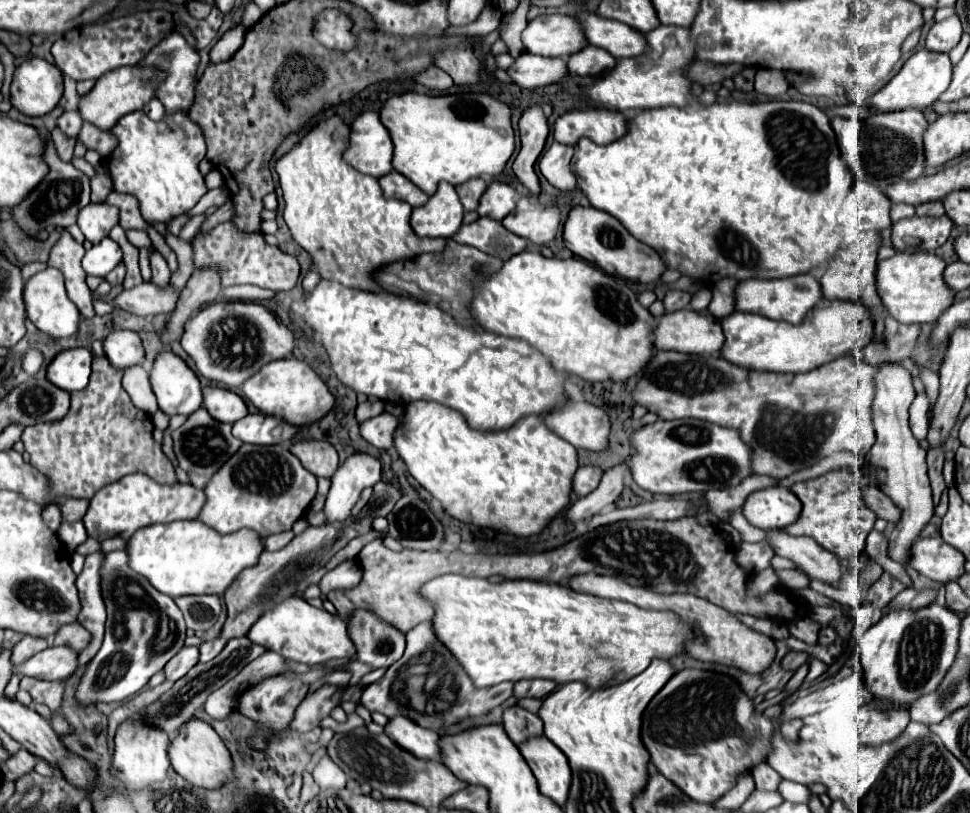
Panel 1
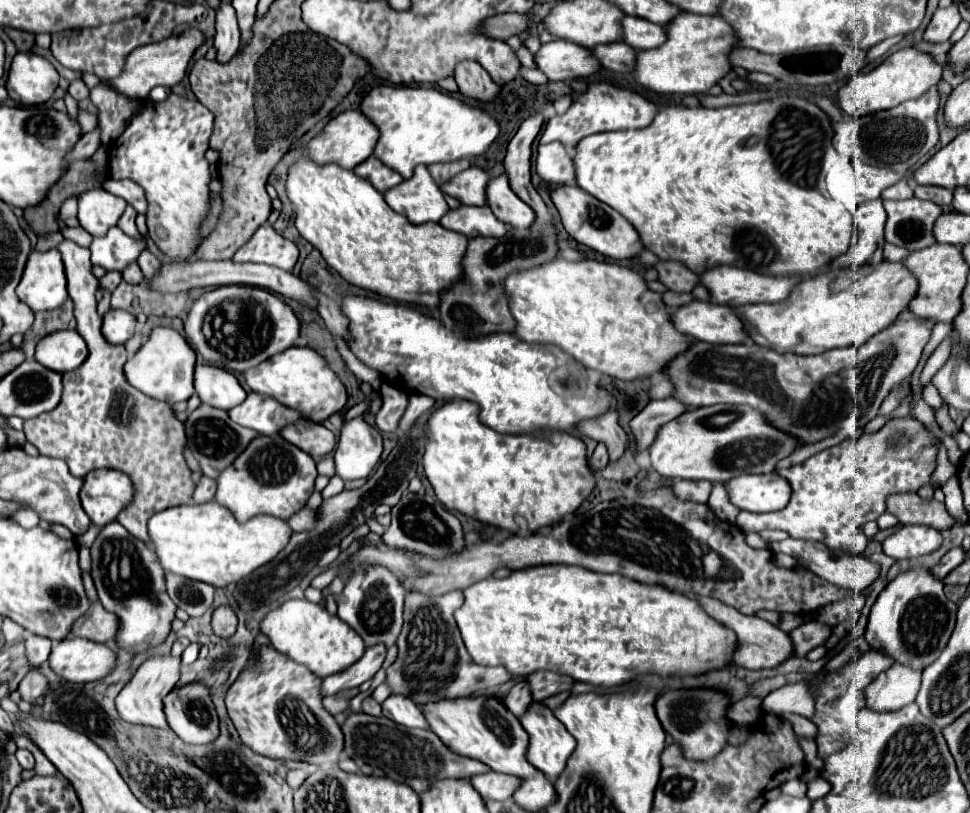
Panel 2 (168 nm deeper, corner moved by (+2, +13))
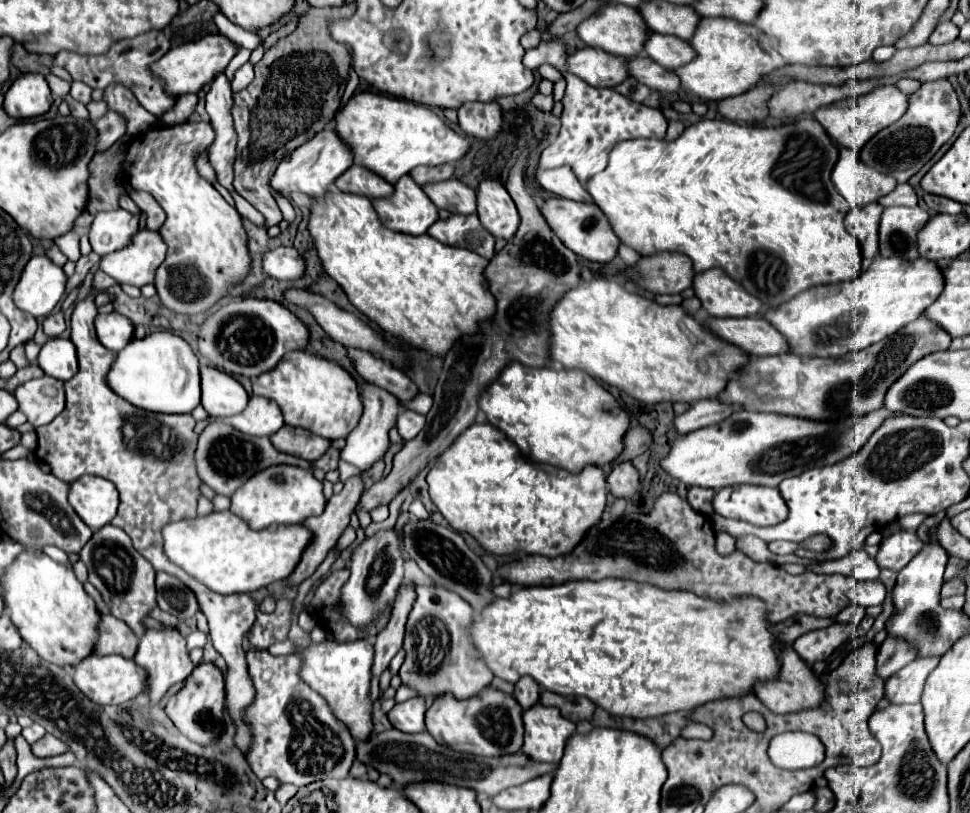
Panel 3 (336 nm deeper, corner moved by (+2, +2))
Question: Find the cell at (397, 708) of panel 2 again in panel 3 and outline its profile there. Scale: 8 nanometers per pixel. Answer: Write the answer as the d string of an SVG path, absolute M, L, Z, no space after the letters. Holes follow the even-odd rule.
M409 698L407 702L395 704L393 710L387 714L389 722L393 724L393 728L407 732L407 734L417 734L425 730L425 700L423 698Z

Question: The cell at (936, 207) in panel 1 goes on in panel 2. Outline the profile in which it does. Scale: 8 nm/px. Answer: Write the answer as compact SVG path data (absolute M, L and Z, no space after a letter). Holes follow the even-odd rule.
M917 185L915 187L915 197L917 199L925 199L925 201L933 201L941 207L949 207L953 201L953 191L945 189L945 187L923 187Z

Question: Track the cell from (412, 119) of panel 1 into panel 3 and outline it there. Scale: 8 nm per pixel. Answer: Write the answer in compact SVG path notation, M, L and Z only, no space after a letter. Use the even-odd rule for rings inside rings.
M355 94L335 116L335 122L335 130L355 154L355 164L377 172L389 184L395 184L417 166L443 166L461 160L471 148L469 140L455 132L429 106L385 94Z

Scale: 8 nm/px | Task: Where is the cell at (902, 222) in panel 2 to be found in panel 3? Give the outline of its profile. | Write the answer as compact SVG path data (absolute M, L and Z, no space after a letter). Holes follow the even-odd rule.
M895 206L885 208L879 226L879 252L883 258L917 260L921 258L917 250L917 232L929 222L929 214L915 206Z

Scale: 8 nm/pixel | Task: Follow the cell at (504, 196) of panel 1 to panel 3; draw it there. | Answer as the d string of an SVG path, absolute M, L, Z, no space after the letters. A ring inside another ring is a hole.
M451 178L447 182L427 184L427 186L423 186L423 190L437 208L451 212L451 206L453 206L453 210L457 214L475 212L475 190L469 188L467 184L459 182L457 178Z

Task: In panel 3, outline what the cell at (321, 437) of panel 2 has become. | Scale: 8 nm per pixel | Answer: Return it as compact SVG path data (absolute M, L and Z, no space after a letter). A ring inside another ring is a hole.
M283 426L279 432L273 434L271 442L275 444L277 450L281 450L285 454L293 454L311 464L315 460L319 460L331 446L331 442L327 438L321 438L317 434L311 434L303 428L293 428L293 426Z

